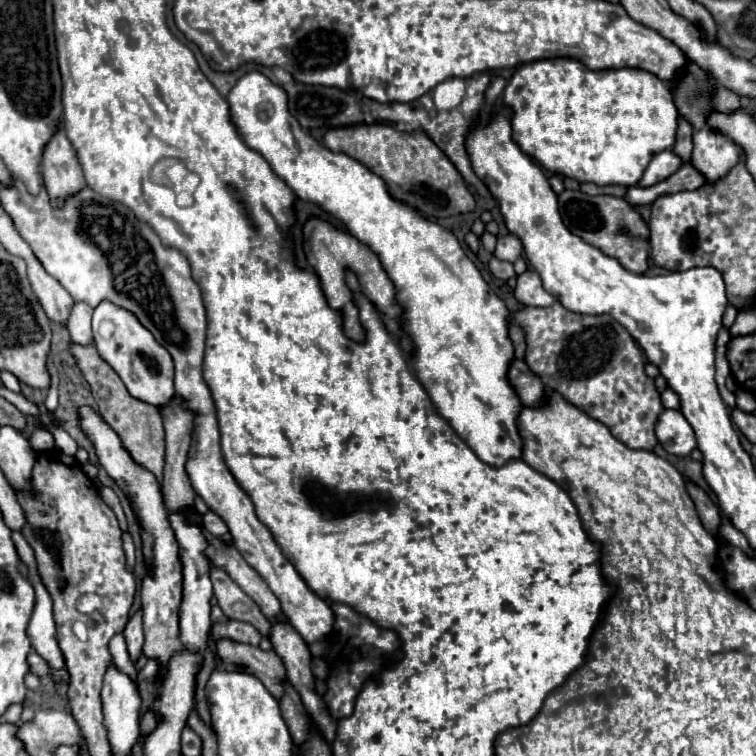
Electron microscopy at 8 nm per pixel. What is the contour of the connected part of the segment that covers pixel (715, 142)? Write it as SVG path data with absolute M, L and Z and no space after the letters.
M702 128L694 132L694 150L690 164L704 174L706 184L716 182L728 174L736 164L740 162L740 152L732 140L728 140L724 134Z

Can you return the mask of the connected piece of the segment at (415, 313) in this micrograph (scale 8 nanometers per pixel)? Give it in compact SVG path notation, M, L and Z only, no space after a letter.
M250 72L242 76L230 90L228 104L232 122L236 124L244 142L268 160L272 170L294 190L294 194L322 206L328 214L342 220L350 234L378 254L384 270L396 284L398 302L404 308L402 320L414 342L414 354L410 358L412 370L420 384L428 390L438 414L452 424L452 428L460 434L460 438L464 438L464 442L468 442L482 462L500 468L504 462L508 462L508 458L522 458L524 442L520 438L516 418L520 418L520 410L524 406L520 398L516 398L516 390L508 386L508 378L504 378L504 370L508 370L508 362L514 358L514 344L508 336L512 320L510 310L486 284L472 260L464 254L456 236L446 228L424 220L410 206L396 202L388 194L384 180L378 174L372 174L372 170L358 160L346 154L334 154L332 150L320 146L288 112L286 92L272 84L264 74Z

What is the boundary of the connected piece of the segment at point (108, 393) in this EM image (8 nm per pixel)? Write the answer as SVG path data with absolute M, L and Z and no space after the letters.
M74 344L72 354L78 358L80 370L84 372L88 384L92 386L92 394L98 402L100 416L120 436L122 446L128 450L132 460L138 466L144 466L148 472L156 474L156 478L162 478L162 470L164 470L164 426L160 426L160 412L154 406L144 404L144 402L140 402L140 400L136 400L128 394L128 390L122 384L122 380L118 378L118 374L98 356L94 344L92 346Z

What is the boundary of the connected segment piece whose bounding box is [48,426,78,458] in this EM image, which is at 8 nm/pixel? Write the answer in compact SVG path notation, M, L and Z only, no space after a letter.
M48 426L48 430L52 432L52 436L54 436L54 440L56 440L56 446L58 446L66 456L72 456L72 458L74 458L76 452L78 452L78 444L76 444L76 440L70 438L68 432L66 432L64 428Z

